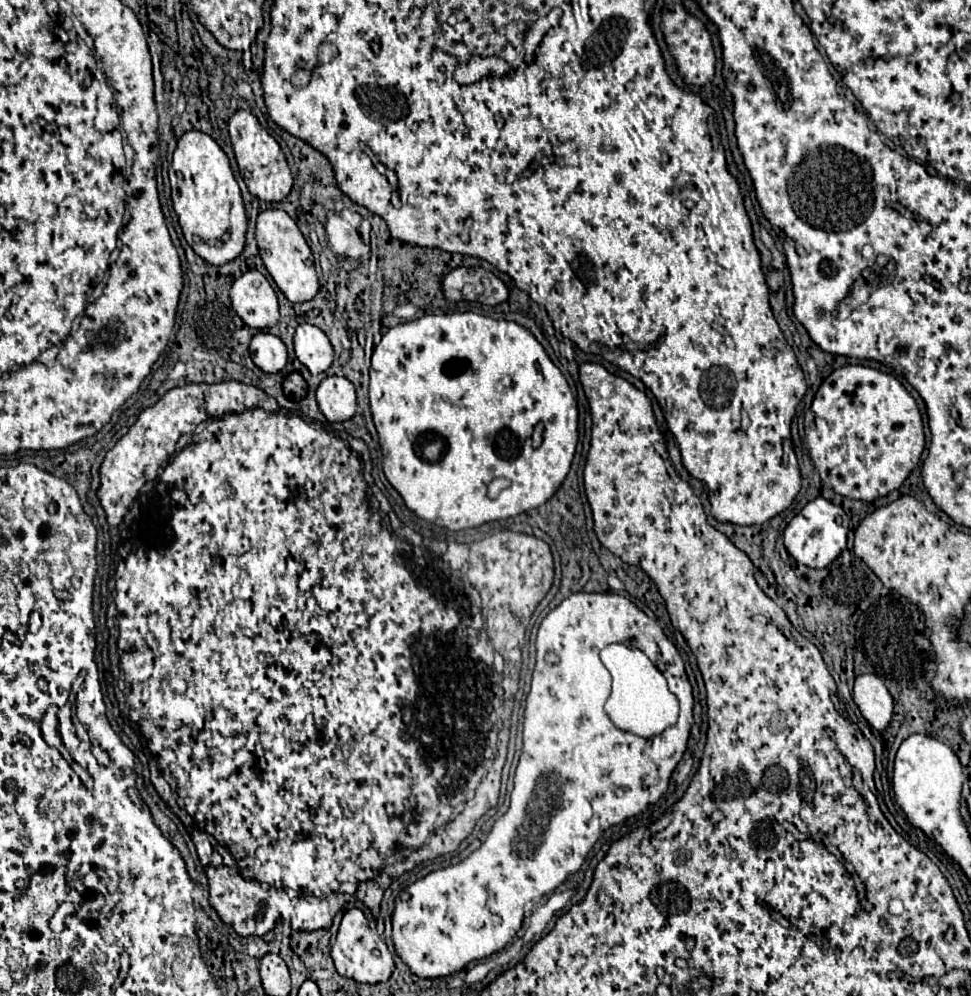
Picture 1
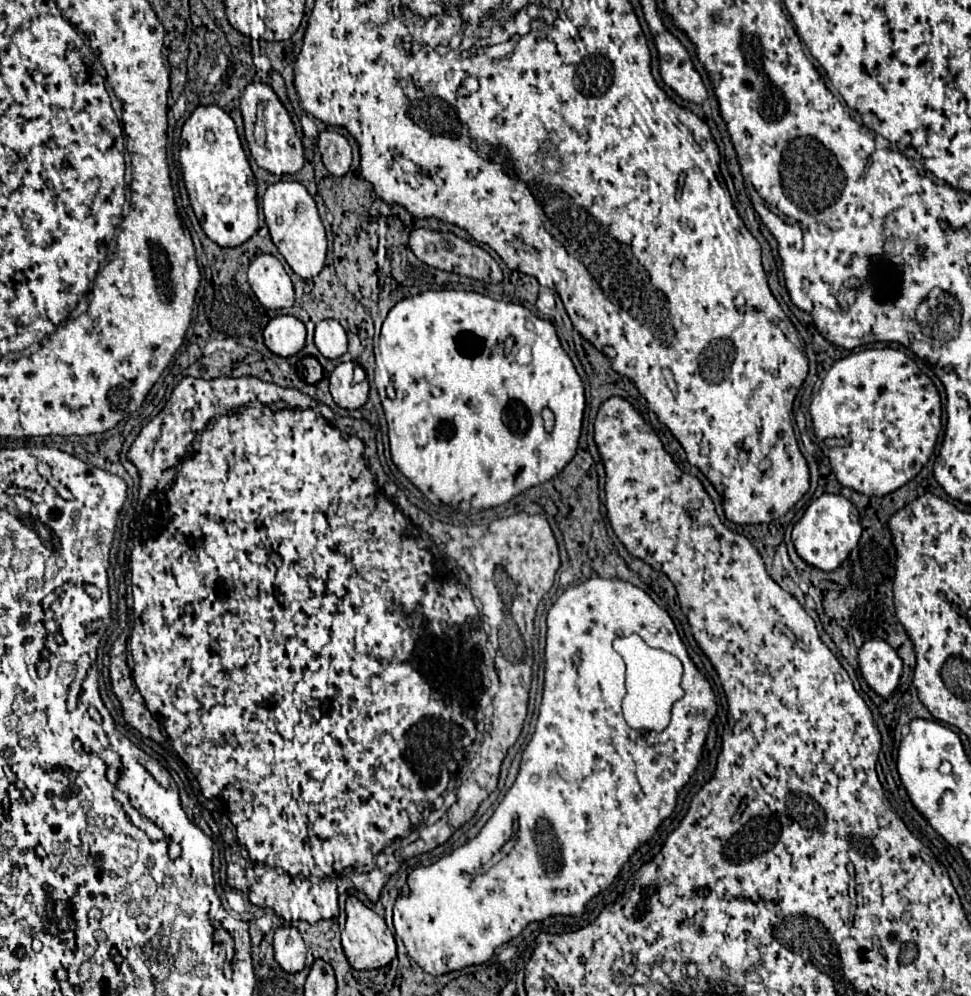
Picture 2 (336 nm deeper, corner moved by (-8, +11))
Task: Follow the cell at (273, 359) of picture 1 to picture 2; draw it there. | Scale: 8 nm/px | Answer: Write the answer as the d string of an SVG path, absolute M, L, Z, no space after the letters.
M281 314L267 324L263 338L273 354L293 356L305 346L305 324L295 316Z

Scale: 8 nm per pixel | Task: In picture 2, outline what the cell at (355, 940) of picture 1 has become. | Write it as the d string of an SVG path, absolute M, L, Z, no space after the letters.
M355 896L347 898L345 912L347 912L347 924L341 932L341 940L343 940L343 950L345 950L349 964L355 970L375 970L375 968L387 966L395 958L397 948L395 948L395 938L389 932L385 920L379 914L375 914L373 910L369 910Z

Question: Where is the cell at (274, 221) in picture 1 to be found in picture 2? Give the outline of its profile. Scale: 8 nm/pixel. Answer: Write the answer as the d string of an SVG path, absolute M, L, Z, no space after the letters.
M279 180L271 184L263 196L263 212L273 244L279 248L293 272L305 280L315 278L325 264L327 240L325 228L317 214L317 206L307 188L295 180Z

